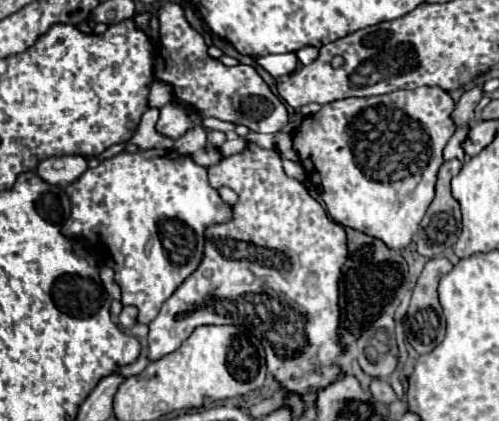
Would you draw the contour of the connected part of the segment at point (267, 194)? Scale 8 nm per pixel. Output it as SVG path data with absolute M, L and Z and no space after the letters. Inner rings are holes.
M247 142L245 150L243 150L241 154L231 156L231 158L223 158L217 166L209 166L207 170L209 170L209 182L211 182L211 186L213 186L213 188L219 188L219 186L229 186L229 188L233 188L233 190L239 194L239 202L233 206L233 220L229 220L227 224L215 224L215 226L207 228L207 248L205 248L203 264L191 274L191 280L185 280L185 282L175 290L175 294L163 304L159 316L149 324L149 354L147 354L147 358L149 358L149 362L157 362L157 360L161 360L161 358L173 354L173 352L191 336L191 332L193 332L197 326L207 326L207 324L251 324L251 322L253 322L253 326L247 326L247 328L249 328L255 336L259 336L259 340L261 340L261 344L263 344L263 348L265 348L265 352L267 352L267 368L269 368L269 372L275 374L275 378L281 382L283 388L301 394L301 396L307 400L307 404L313 404L313 402L315 402L315 394L309 394L309 390L311 390L311 388L317 388L317 390L319 390L319 388L331 384L331 380L337 380L337 378L341 376L341 368L335 364L335 358L343 356L343 350L341 350L339 344L337 344L337 324L339 324L339 306L337 306L337 302L339 302L339 286L337 286L337 282L339 282L341 266L343 266L345 260L347 260L345 230L343 230L341 224L329 220L327 212L321 208L321 204L319 204L317 200L311 198L311 194L305 190L305 186L303 186L299 180L295 180L295 178L291 178L291 176L285 174L283 164L281 164L281 158L279 158L279 154L273 152L273 150L265 150L265 148L259 148L259 146L253 144L253 142ZM267 296L279 300L281 304L275 304L275 300L265 300L265 312L267 312L267 314L265 314L265 312L263 312L263 298L267 298Z

